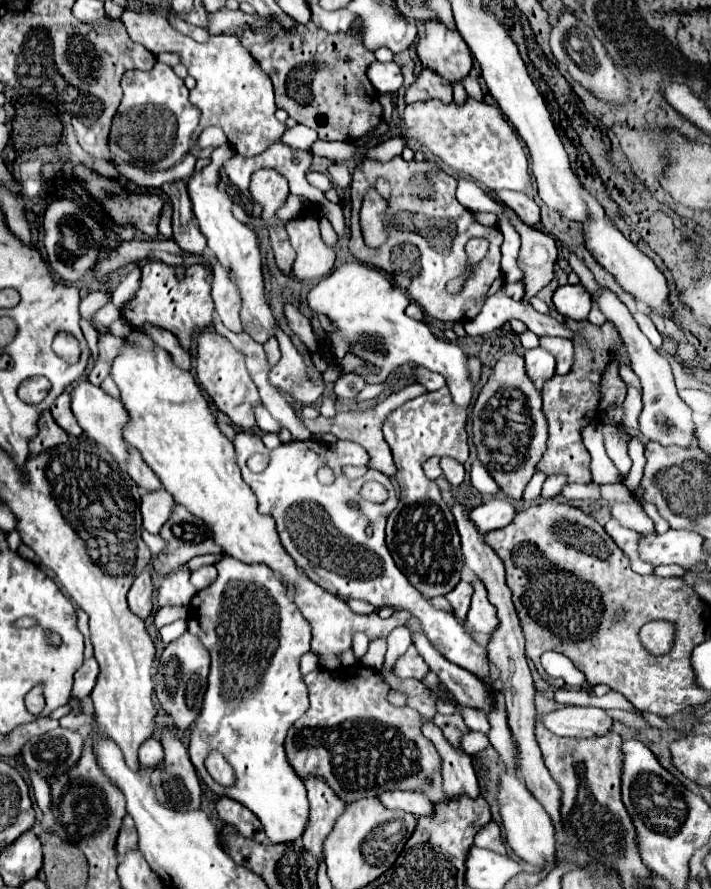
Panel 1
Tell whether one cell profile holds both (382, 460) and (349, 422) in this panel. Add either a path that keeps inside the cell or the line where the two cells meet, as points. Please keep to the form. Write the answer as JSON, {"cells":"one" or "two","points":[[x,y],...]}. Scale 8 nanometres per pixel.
{"cells":"one","points":[[365,437]]}

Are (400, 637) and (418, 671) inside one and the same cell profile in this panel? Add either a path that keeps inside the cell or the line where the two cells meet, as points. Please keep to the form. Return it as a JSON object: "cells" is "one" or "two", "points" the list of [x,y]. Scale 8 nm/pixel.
{"cells":"two","points":[[393,670],[393,666],[395,665],[395,662],[398,660],[398,657],[401,657],[408,650],[408,647],[410,647],[410,645],[413,644]]}

